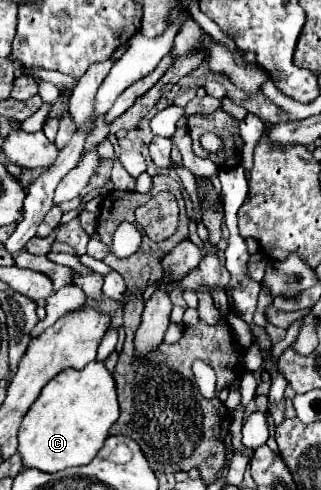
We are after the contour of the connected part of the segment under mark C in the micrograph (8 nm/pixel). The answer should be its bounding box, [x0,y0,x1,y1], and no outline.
[18,360,118,472]

